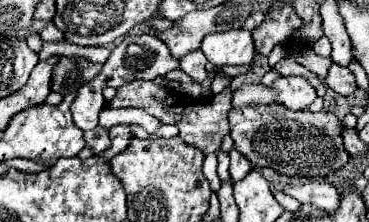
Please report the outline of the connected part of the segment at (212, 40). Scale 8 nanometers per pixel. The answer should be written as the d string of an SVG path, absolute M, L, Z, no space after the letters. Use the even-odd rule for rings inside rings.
M244 28L204 36L200 50L204 52L204 56L208 58L208 62L212 66L250 64L254 58L254 52L256 52L252 34Z

